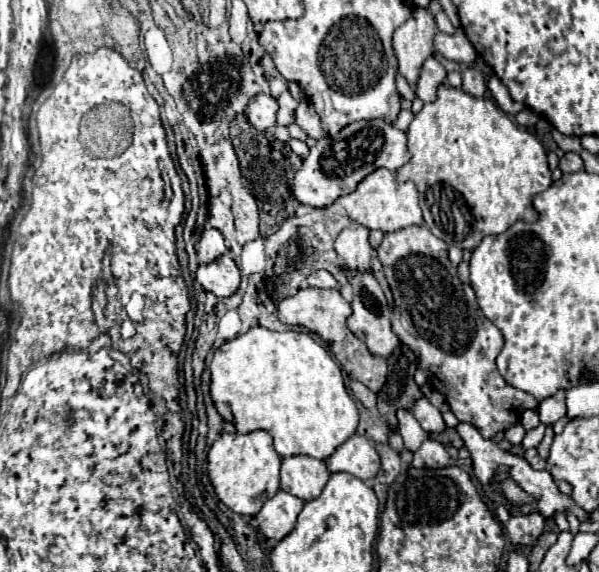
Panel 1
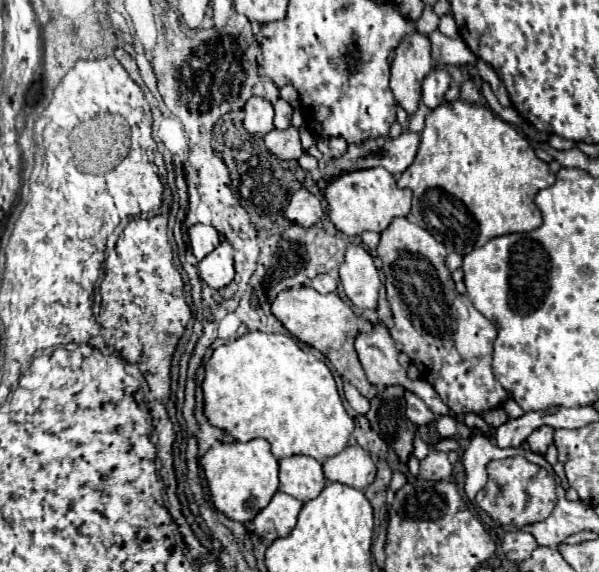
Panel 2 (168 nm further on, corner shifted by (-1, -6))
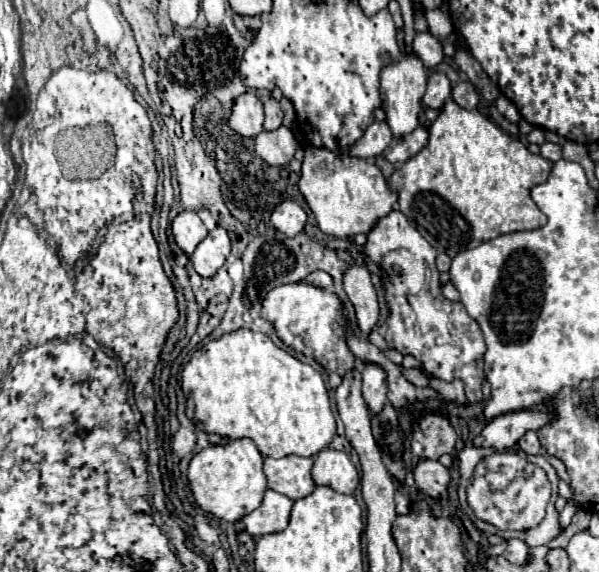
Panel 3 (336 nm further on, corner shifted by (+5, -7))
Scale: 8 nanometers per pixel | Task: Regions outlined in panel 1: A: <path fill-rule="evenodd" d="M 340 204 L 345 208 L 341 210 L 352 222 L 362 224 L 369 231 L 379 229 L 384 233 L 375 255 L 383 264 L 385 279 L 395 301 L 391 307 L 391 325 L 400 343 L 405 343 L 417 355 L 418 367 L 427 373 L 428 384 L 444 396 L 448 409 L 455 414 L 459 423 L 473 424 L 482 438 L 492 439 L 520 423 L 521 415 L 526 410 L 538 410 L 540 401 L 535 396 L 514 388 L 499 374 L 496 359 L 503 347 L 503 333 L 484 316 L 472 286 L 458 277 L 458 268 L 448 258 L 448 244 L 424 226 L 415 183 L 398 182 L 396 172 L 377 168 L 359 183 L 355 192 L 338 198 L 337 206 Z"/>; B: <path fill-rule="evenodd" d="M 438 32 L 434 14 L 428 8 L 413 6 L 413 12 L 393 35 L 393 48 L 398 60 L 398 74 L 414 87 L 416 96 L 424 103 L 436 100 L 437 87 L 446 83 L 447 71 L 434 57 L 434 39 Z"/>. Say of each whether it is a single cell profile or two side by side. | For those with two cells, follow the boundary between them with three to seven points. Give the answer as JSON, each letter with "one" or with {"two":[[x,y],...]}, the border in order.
{"A":{"two":[[423,225],[403,227],[396,231],[384,233]]},"B":{"two":[[433,56],[431,55],[422,64],[414,87]]}}

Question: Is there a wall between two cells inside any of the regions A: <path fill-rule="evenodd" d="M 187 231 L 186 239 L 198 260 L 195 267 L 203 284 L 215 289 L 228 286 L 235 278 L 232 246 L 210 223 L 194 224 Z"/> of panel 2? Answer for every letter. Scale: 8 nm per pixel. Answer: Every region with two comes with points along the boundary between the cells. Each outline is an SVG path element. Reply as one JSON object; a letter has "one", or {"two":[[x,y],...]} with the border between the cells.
{"A":{"two":[[221,238],[210,251],[198,261]]}}

